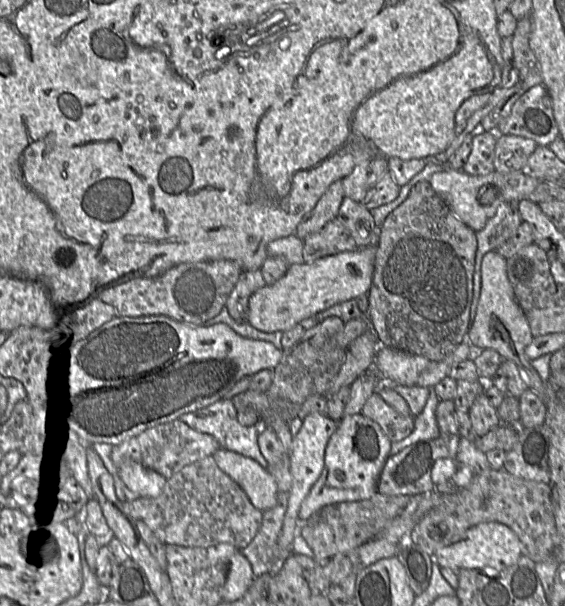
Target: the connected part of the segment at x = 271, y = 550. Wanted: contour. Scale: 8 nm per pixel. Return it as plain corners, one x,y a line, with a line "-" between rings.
279,492
275,507
263,512
262,522
253,540
241,550
249,560
255,578
278,566
277,540
287,510
288,493

